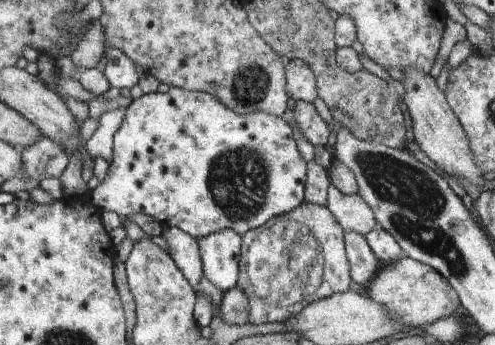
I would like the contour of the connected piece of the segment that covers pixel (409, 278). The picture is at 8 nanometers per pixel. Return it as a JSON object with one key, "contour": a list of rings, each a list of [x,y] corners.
{"contour":[[[402,257],[396,261],[396,264],[390,264],[376,272],[372,282],[363,289],[368,298],[386,306],[392,312],[394,320],[408,328],[432,324],[435,320],[456,312],[461,298],[458,298],[457,290],[450,286],[450,281],[445,276],[434,267],[410,257]]]}

